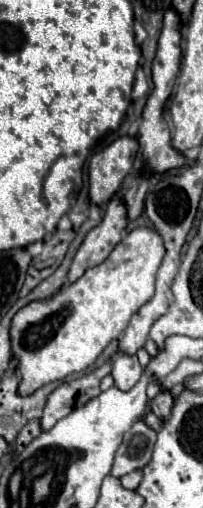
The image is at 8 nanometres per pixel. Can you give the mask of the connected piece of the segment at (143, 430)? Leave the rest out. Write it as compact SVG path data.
M142 419L136 421L132 429L124 435L124 441L116 451L116 459L110 473L114 477L122 477L134 469L142 469L152 459L154 443L156 431L148 427Z

